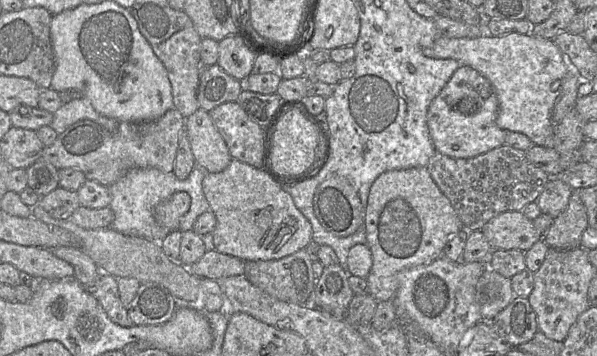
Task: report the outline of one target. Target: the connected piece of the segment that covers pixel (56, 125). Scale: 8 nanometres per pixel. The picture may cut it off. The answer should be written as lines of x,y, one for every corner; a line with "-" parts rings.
80,97
64,103
55,111
49,126
60,134
69,126
81,120
94,121
108,131
115,131
119,124
118,120
98,113
89,99

